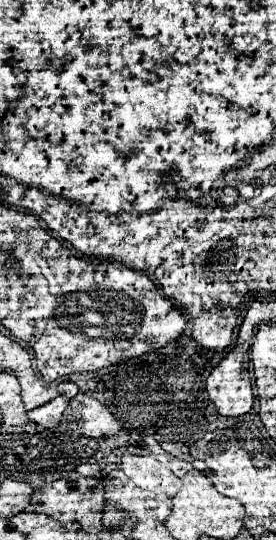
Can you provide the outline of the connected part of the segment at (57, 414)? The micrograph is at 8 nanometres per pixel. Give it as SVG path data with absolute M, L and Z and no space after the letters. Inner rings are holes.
M56 397L50 403L28 411L28 417L34 423L42 425L44 429L54 429L60 423L60 417L62 417L62 413L64 413L66 407L68 407L68 399L66 397Z

